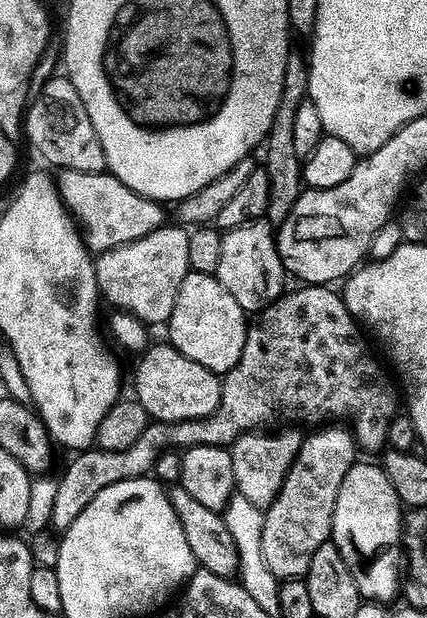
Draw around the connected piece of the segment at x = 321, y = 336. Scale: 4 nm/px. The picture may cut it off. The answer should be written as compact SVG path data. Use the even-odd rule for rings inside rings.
M307 284L299 286L296 292L284 291L279 299L274 300L250 321L245 350L241 350L237 366L230 368L222 377L221 402L213 414L200 420L182 420L177 424L148 423L145 434L141 434L141 438L137 438L137 442L133 442L133 446L128 446L126 450L101 450L92 446L76 451L63 476L58 477L59 485L53 502L50 527L65 530L77 518L77 514L81 514L81 510L85 510L85 506L89 506L89 502L93 502L93 498L97 498L97 494L105 490L105 486L148 475L154 469L155 459L164 450L186 450L193 446L229 446L246 432L264 427L263 418L273 412L271 400L301 400L303 408L309 414L317 414L293 414L293 418L275 418L275 426L291 426L296 422L303 426L319 426L324 422L347 422L347 419L351 419L349 424L353 429L356 445L362 451L364 448L367 452L378 453L387 444L387 431L397 414L395 388L391 385L390 378L379 369L378 362L371 357L371 352L363 341L365 332L359 321L351 317L342 295L333 289L335 288L321 284ZM255 400L265 400L265 408L257 408Z

